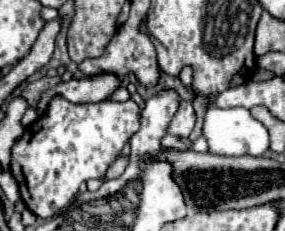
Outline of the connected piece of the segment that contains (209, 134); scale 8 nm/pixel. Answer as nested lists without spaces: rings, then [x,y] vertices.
[[[211,106],[205,114],[205,126],[203,136],[209,142],[209,152],[223,154],[223,156],[263,156],[269,150],[269,132],[267,128],[255,120],[247,108],[227,108],[221,110],[217,106]]]

